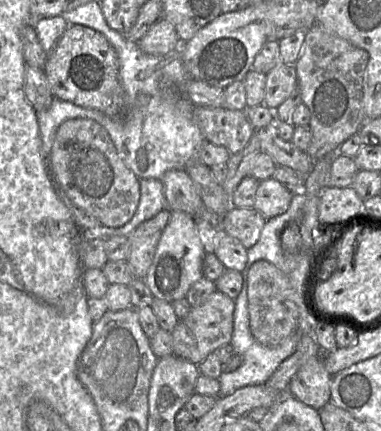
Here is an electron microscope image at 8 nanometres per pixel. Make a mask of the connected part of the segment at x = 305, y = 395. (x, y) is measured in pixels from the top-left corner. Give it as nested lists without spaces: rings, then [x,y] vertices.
[[[321,354],[308,359],[289,383],[292,396],[316,410],[331,401],[332,375],[325,369]]]

